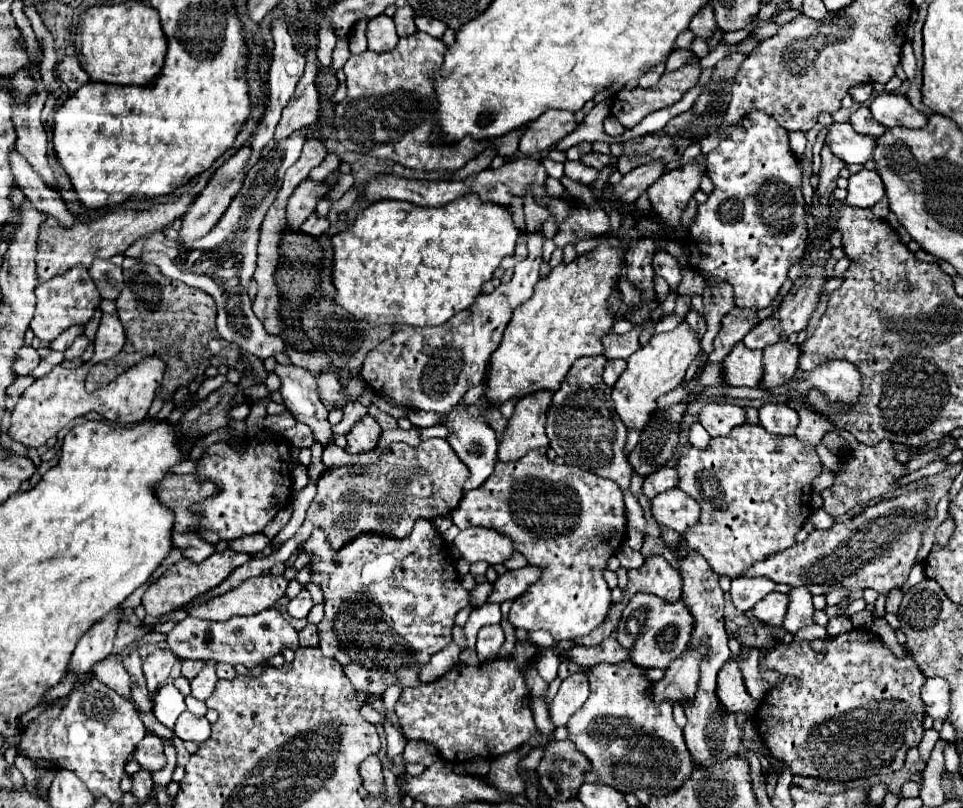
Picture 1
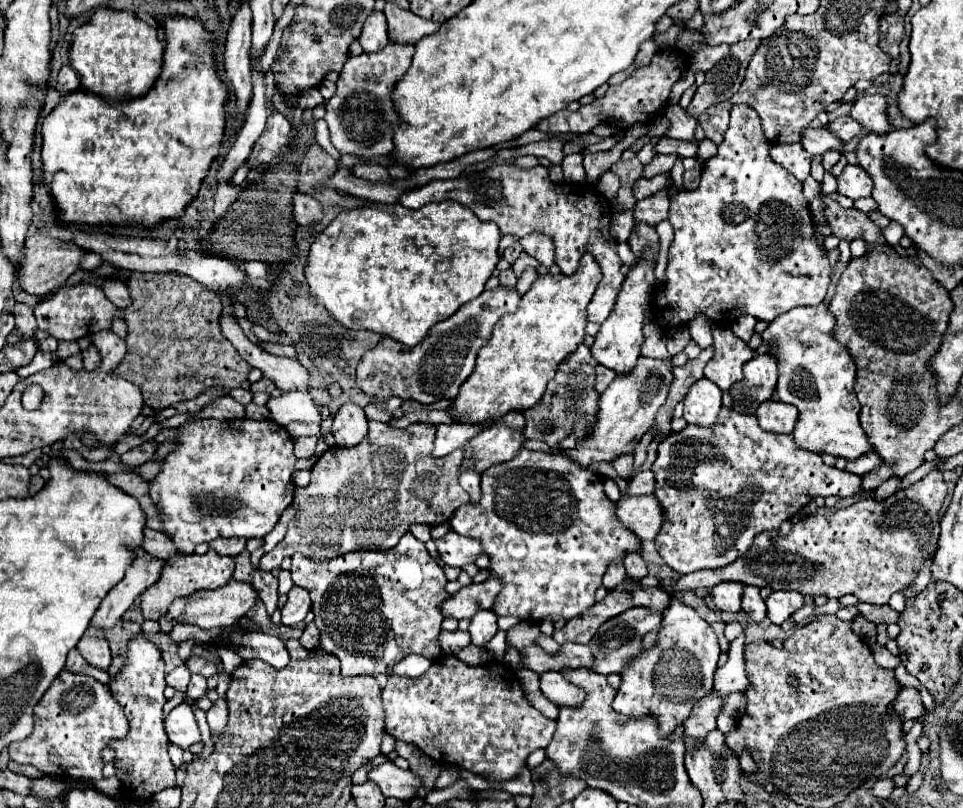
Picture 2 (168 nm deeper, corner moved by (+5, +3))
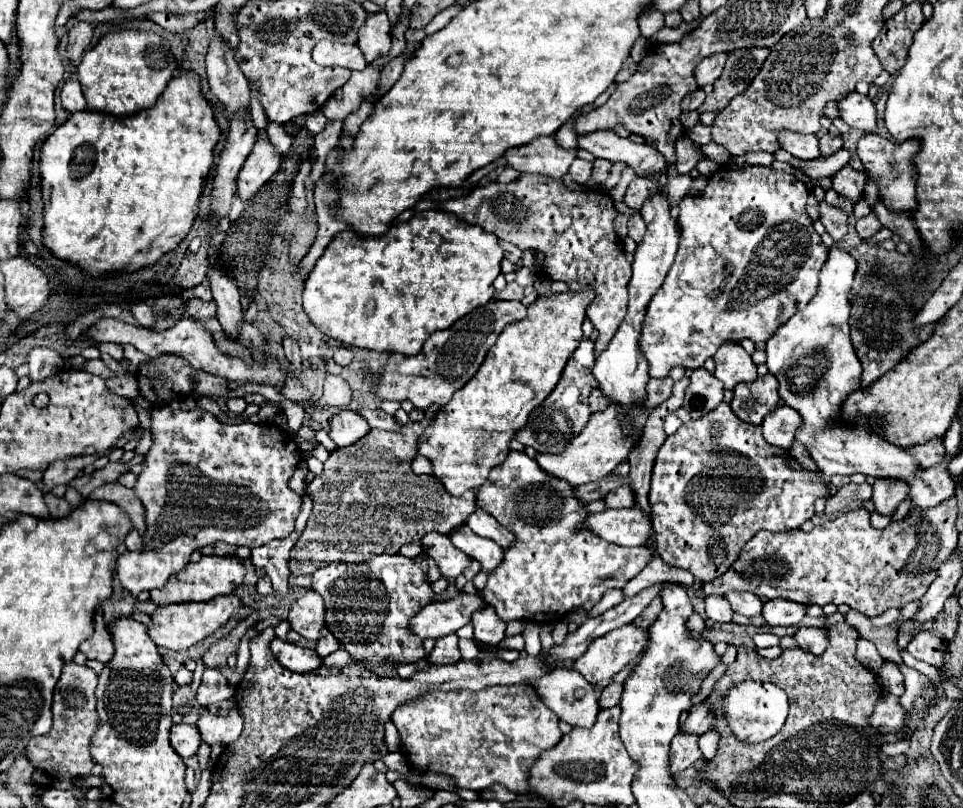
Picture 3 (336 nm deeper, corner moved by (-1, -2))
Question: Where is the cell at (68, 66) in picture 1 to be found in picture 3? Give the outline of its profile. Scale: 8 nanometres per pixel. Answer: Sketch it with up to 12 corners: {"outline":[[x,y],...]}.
{"outline":[[76,77],[64,83],[62,107],[70,113],[86,109]]}

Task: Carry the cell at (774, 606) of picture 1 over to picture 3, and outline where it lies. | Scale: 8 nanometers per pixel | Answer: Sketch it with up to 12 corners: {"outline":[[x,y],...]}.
{"outline":[[730,593],[734,611],[760,617],[764,603],[758,595]]}

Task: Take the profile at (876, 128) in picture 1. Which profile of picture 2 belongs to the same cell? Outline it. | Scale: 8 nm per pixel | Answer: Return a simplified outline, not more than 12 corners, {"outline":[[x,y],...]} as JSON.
{"outline":[[850,116],[826,124],[842,142],[862,132],[860,124]]}

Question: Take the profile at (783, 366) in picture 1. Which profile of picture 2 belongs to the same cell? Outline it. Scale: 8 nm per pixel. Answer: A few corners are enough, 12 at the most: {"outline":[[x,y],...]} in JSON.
{"outline":[[754,356],[732,384],[732,410],[754,414],[772,398],[778,364]]}

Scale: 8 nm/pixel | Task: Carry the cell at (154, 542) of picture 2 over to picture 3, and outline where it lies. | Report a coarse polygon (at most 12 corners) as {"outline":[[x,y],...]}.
{"outline":[[132,529],[126,537],[130,551],[144,549],[142,535]]}

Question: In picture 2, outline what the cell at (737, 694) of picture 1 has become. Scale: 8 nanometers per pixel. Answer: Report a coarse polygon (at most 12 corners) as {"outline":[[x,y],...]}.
{"outline":[[706,696],[684,720],[696,742],[716,728],[722,696]]}

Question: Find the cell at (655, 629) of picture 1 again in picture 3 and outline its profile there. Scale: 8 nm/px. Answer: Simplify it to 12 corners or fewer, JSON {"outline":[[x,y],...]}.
{"outline":[[628,623],[594,639],[574,669],[592,685],[638,657],[646,629]]}

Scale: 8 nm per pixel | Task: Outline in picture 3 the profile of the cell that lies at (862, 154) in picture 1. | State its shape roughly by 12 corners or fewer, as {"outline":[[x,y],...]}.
{"outline":[[778,135],[782,149],[798,159],[820,155],[816,135]]}

